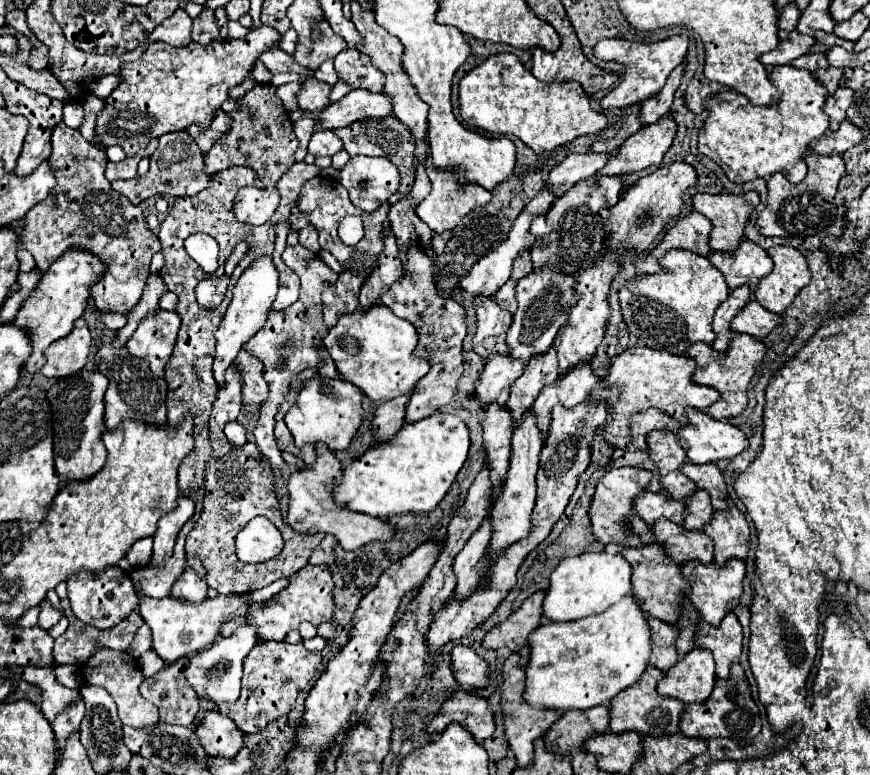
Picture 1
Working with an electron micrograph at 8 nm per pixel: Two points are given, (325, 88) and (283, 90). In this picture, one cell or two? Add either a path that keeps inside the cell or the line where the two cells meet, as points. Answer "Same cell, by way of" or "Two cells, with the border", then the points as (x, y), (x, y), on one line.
Two cells, with the border (302, 81), (301, 90), (299, 91), (297, 96), (298, 105), (301, 108), (301, 110), (309, 110), (311, 112), (317, 113)

